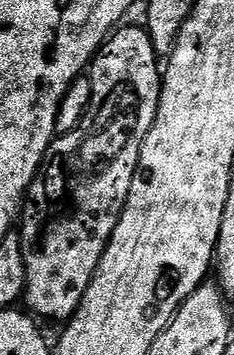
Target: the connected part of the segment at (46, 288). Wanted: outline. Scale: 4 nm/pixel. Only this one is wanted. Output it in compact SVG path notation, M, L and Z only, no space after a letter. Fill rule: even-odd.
M142 24L139 25L127 25L116 28L115 32L111 34L103 43L103 48L95 54L90 66L89 76L91 79L91 102L97 103L99 97L107 95L107 93L113 93L113 89L119 89L119 87L133 87L139 95L139 111L137 111L137 131L135 135L131 137L127 149L123 151L123 155L117 159L117 163L107 171L107 175L101 179L101 181L93 181L89 183L87 187L83 187L79 191L79 209L73 209L73 211L81 211L77 215L71 213L71 209L63 209L63 215L61 215L61 203L57 201L51 201L53 205L47 205L49 199L57 199L63 191L63 183L59 181L59 177L55 177L53 169L57 169L57 161L69 153L69 145L71 143L77 143L81 137L79 133L73 135L69 139L69 135L58 135L55 140L51 142L51 146L45 151L43 156L43 162L39 165L39 173L36 174L31 181L31 185L27 188L27 196L23 203L21 210L21 224L17 229L17 236L19 239L19 246L23 249L23 259L25 261L25 275L27 276L27 290L23 293L23 301L26 308L30 310L36 318L42 319L44 317L47 321L60 321L60 323L66 323L74 317L75 312L79 310L79 304L81 299L85 295L85 291L89 287L91 280L89 275L95 275L99 264L89 261L89 255L95 257L95 225L101 225L101 207L103 207L103 242L107 245L109 239L113 235L113 231L117 227L119 217L123 214L123 208L127 202L127 196L129 195L129 187L133 183L133 175L137 171L137 163L139 162L139 156L141 155L141 147L143 146L143 140L145 135L149 135L149 131L153 127L153 119L157 115L157 107L159 106L159 96L163 93L163 79L161 76L161 61L155 52L153 43L151 42L151 36L148 35L146 28ZM45 217L49 219L49 225L47 225L47 231L43 231L43 221Z

